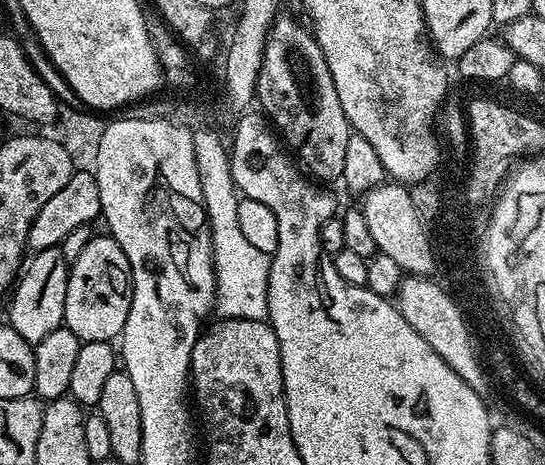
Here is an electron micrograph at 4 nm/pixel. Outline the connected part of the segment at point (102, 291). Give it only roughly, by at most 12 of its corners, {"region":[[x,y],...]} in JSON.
{"region":[[110,236],[69,266],[64,323],[83,342],[122,335],[131,269]]}

